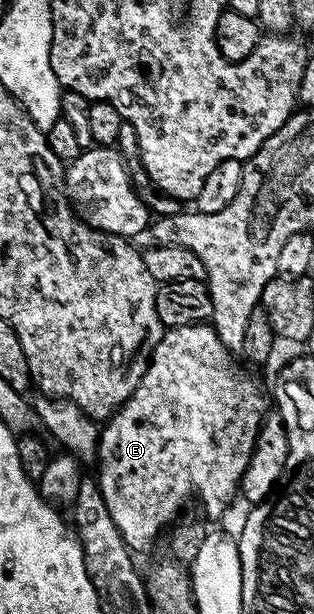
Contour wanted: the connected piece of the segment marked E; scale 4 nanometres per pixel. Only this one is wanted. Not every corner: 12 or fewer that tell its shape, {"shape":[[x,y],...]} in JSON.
{"shape":[[213,324],[166,329],[101,426],[98,490],[148,552],[218,517],[262,419]]}

